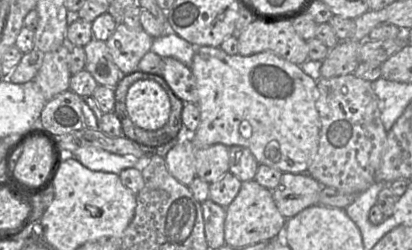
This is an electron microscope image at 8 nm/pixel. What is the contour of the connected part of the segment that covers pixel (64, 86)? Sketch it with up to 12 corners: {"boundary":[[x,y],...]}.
{"boundary":[[70,46],[48,53],[34,78],[46,101],[70,89]]}

